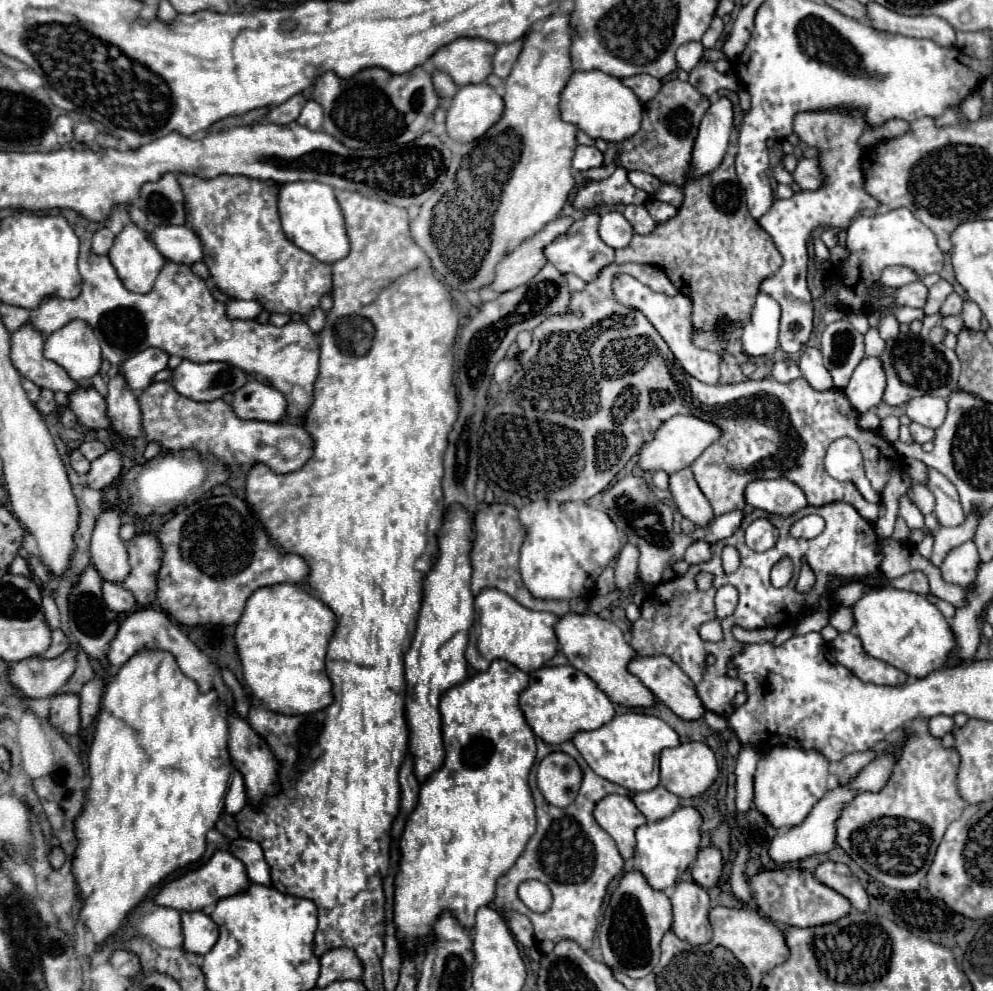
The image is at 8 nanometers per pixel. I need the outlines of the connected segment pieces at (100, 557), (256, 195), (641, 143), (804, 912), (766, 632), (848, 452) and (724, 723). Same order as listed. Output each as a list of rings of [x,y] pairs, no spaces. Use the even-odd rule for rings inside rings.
[[[106,508],[98,514],[90,540],[92,564],[98,574],[110,582],[122,582],[130,572],[128,552],[124,540],[120,538],[120,528],[120,514],[114,508]]]
[[[178,174],[178,182],[186,198],[186,226],[202,240],[204,264],[230,298],[258,300],[268,312],[308,314],[320,304],[322,294],[330,292],[332,266],[300,250],[282,232],[278,182],[226,174],[216,178]]]
[[[678,78],[664,82],[660,92],[648,104],[644,104],[642,128],[624,144],[620,144],[620,166],[624,166],[626,170],[652,174],[662,182],[684,186],[684,182],[690,180],[690,160],[694,140],[698,136],[698,124],[708,106],[710,100],[698,94],[698,90],[690,82],[682,82]]]
[[[762,870],[754,876],[748,878],[748,884],[752,886],[756,894],[756,904],[760,912],[770,918],[772,922],[782,922],[798,928],[808,928],[808,926],[818,926],[818,924],[828,924],[836,922],[838,918],[846,916],[852,906],[850,902],[834,892],[832,888],[824,886],[818,882],[808,870]],[[788,880],[794,880],[792,884]]]
[[[734,626],[734,628],[732,628],[732,636],[734,636],[736,640],[740,640],[740,642],[746,642],[746,644],[766,644],[766,642],[774,642],[776,630],[774,630],[774,628],[744,630],[744,628]]]
[[[838,438],[830,444],[826,454],[826,472],[836,480],[850,480],[856,484],[858,492],[874,504],[882,504],[882,494],[872,488],[868,478],[864,476],[864,468],[860,462],[858,444],[850,438]]]
[[[706,712],[706,714],[704,714],[704,720],[708,722],[710,728],[714,728],[714,730],[718,730],[718,732],[726,732],[726,730],[732,732],[728,720],[722,718],[722,716],[718,716],[718,714],[714,714],[714,712]]]

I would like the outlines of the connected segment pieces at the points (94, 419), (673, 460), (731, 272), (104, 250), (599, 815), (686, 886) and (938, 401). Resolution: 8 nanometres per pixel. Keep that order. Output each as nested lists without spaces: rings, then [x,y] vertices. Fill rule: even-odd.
[[[78,386],[74,392],[70,392],[66,406],[86,428],[98,430],[110,426],[106,418],[106,402],[92,386]]]
[[[674,416],[666,420],[654,438],[640,448],[638,464],[644,470],[664,470],[668,474],[678,472],[690,466],[710,444],[714,444],[714,440],[718,440],[718,436],[722,436],[722,430],[712,422],[700,420],[696,416]]]
[[[728,152],[716,170],[686,184],[684,202],[676,216],[656,224],[650,236],[634,234],[626,248],[616,250],[618,264],[652,264],[666,272],[682,294],[692,298],[692,322],[698,330],[694,344],[716,352],[724,352],[728,344],[726,336],[716,332],[716,322],[728,320],[730,326],[744,324],[752,312],[760,282],[782,266],[782,254],[774,240],[770,240],[770,234],[750,216],[744,204],[734,160],[736,156]]]
[[[100,228],[96,234],[94,234],[94,240],[92,240],[92,252],[94,254],[108,254],[112,244],[114,244],[114,232],[110,228]]]
[[[620,794],[604,796],[594,808],[596,822],[612,836],[624,860],[634,854],[636,846],[636,828],[646,824],[646,818],[634,806],[632,798]]]
[[[676,882],[670,892],[674,910],[674,932],[690,944],[704,944],[710,940],[712,930],[708,922],[710,898],[696,882]]]
[[[920,396],[914,398],[906,404],[906,416],[922,426],[928,426],[932,430],[936,430],[938,426],[944,424],[948,414],[946,408],[946,400],[944,398],[936,398],[936,396]]]

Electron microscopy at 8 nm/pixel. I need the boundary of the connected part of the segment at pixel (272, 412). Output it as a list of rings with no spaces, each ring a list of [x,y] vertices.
[[[248,380],[242,388],[234,392],[232,408],[242,420],[264,420],[280,422],[286,414],[286,398],[274,386]]]

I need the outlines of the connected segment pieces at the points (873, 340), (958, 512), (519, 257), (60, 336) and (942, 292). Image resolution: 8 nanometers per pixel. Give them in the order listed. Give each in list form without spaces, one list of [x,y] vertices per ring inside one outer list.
[[[872,326],[866,334],[864,334],[864,358],[870,358],[870,356],[878,356],[882,350],[884,350],[884,340],[880,338],[878,334],[878,328]]]
[[[928,468],[928,490],[936,498],[936,508],[934,514],[940,522],[940,526],[960,526],[964,522],[964,512],[958,502],[958,492],[946,476],[942,476],[938,470]]]
[[[562,216],[546,224],[546,228],[532,238],[524,240],[514,252],[506,254],[498,266],[496,266],[496,276],[488,284],[494,292],[506,292],[516,286],[526,284],[532,276],[538,274],[538,270],[546,264],[546,258],[542,254],[544,246],[550,244],[554,238],[564,234],[572,224],[572,218]]]
[[[72,320],[64,328],[52,332],[44,344],[44,356],[60,364],[76,382],[98,374],[102,364],[98,338],[90,330],[90,324],[82,320]]]
[[[940,280],[938,284],[934,284],[928,290],[928,298],[926,298],[926,304],[924,304],[924,312],[926,314],[936,314],[950,292],[952,292],[952,286],[946,280]]]

